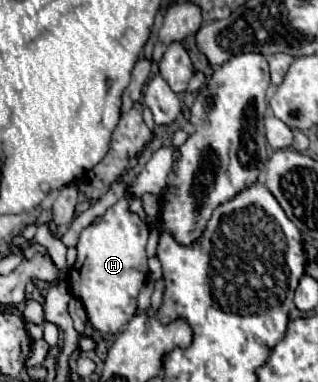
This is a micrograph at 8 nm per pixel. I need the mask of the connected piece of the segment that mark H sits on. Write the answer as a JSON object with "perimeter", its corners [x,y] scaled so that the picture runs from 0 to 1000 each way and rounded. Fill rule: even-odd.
{"perimeter":[[[381,516],[311,584],[267,594],[242,636],[242,683],[217,704],[211,741],[223,767],[255,783],[280,846],[330,877],[368,877],[431,819],[431,772],[462,730],[456,636],[469,620],[462,584],[406,547],[406,521]]]}

